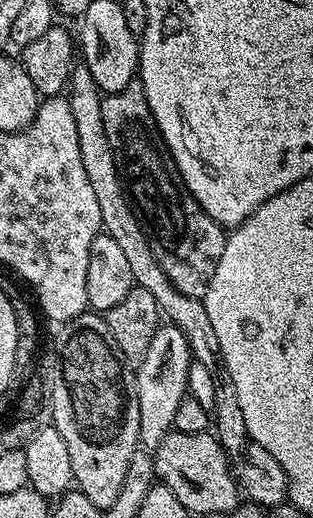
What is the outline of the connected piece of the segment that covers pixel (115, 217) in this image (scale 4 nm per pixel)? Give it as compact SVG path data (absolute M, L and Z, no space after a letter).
M82 62L77 63L69 73L66 98L71 106L71 113L74 114L75 126L78 127L82 166L85 167L86 178L89 179L90 186L93 187L99 209L102 212L101 227L105 235L114 238L125 253L125 257L129 261L133 283L139 288L150 290L151 294L154 295L155 301L158 302L165 319L175 325L176 328L182 330L187 338L189 351L192 353L193 359L206 366L206 370L213 377L216 385L214 386L214 406L210 412L214 417L214 435L216 439L219 440L225 452L229 454L235 454L235 452L243 453L248 440L246 418L242 418L242 406L238 406L236 391L232 381L228 379L227 373L224 371L220 353L211 337L212 327L210 326L209 315L199 297L184 295L173 286L156 260L155 249L137 213L129 202L125 185L119 176L119 164L116 162L113 148L106 137L105 126L102 123L102 94L94 82L89 68Z

